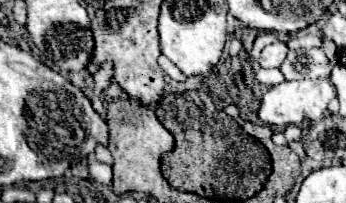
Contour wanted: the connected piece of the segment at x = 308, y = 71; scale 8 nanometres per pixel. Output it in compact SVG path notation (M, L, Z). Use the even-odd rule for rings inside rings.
M290 50L280 66L286 80L328 78L330 68L330 60L322 50Z

